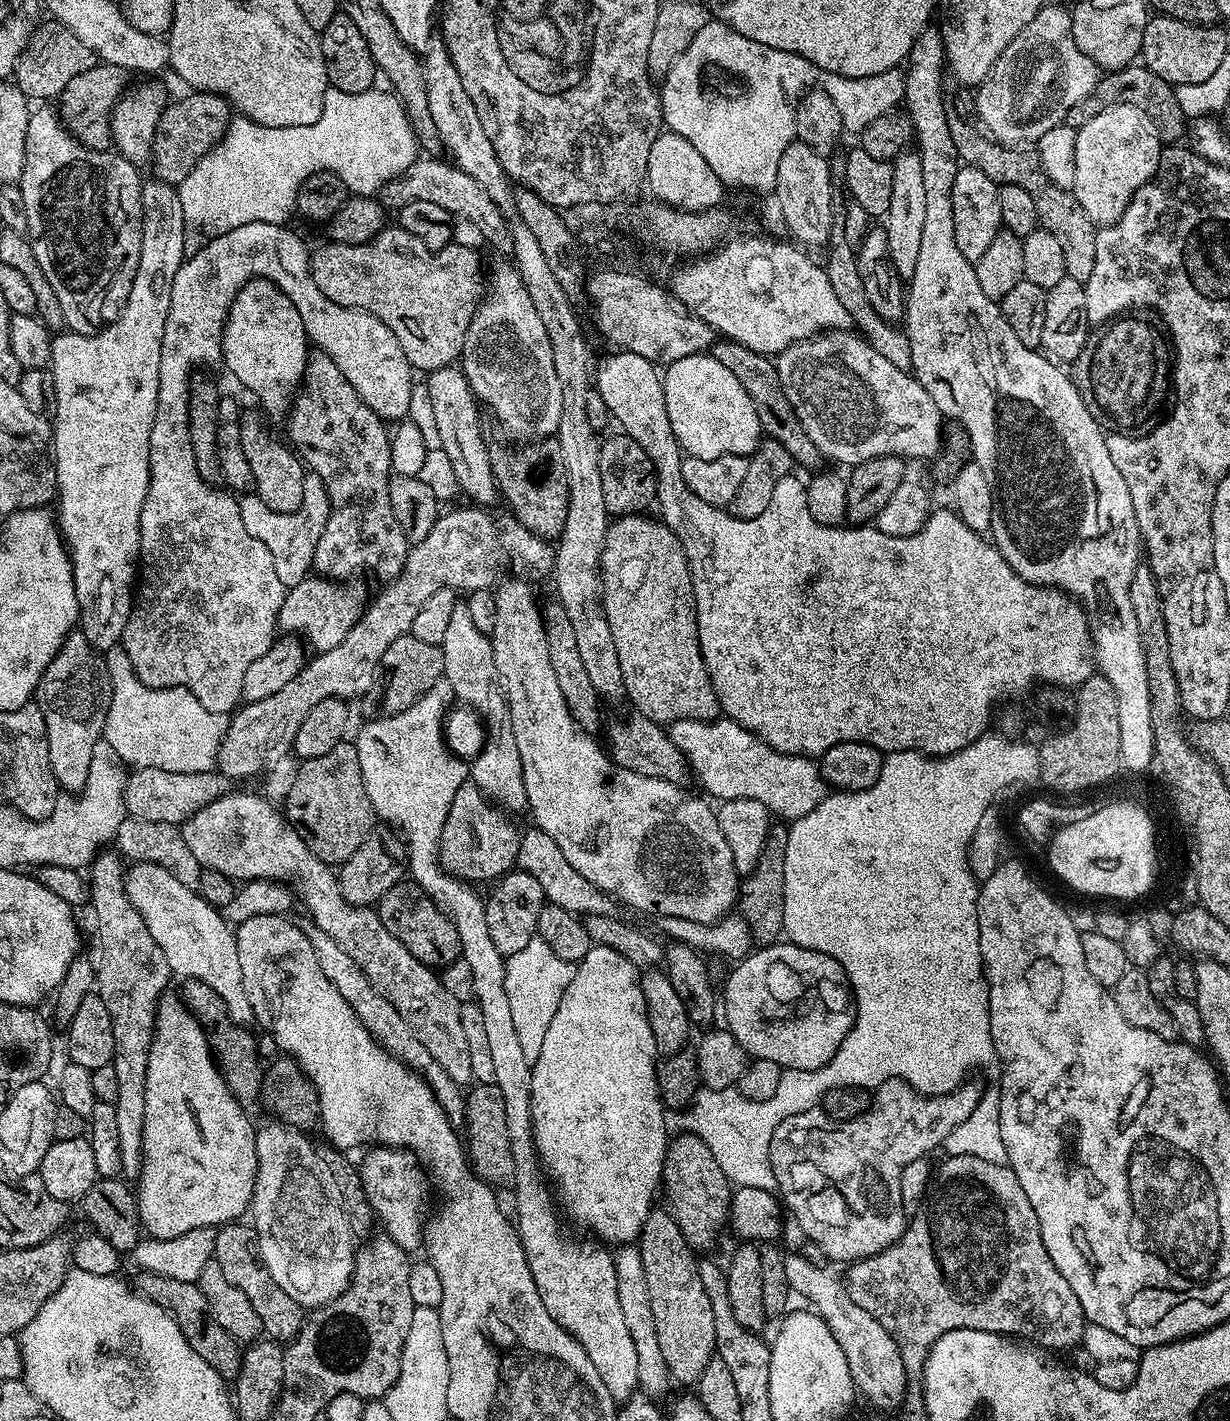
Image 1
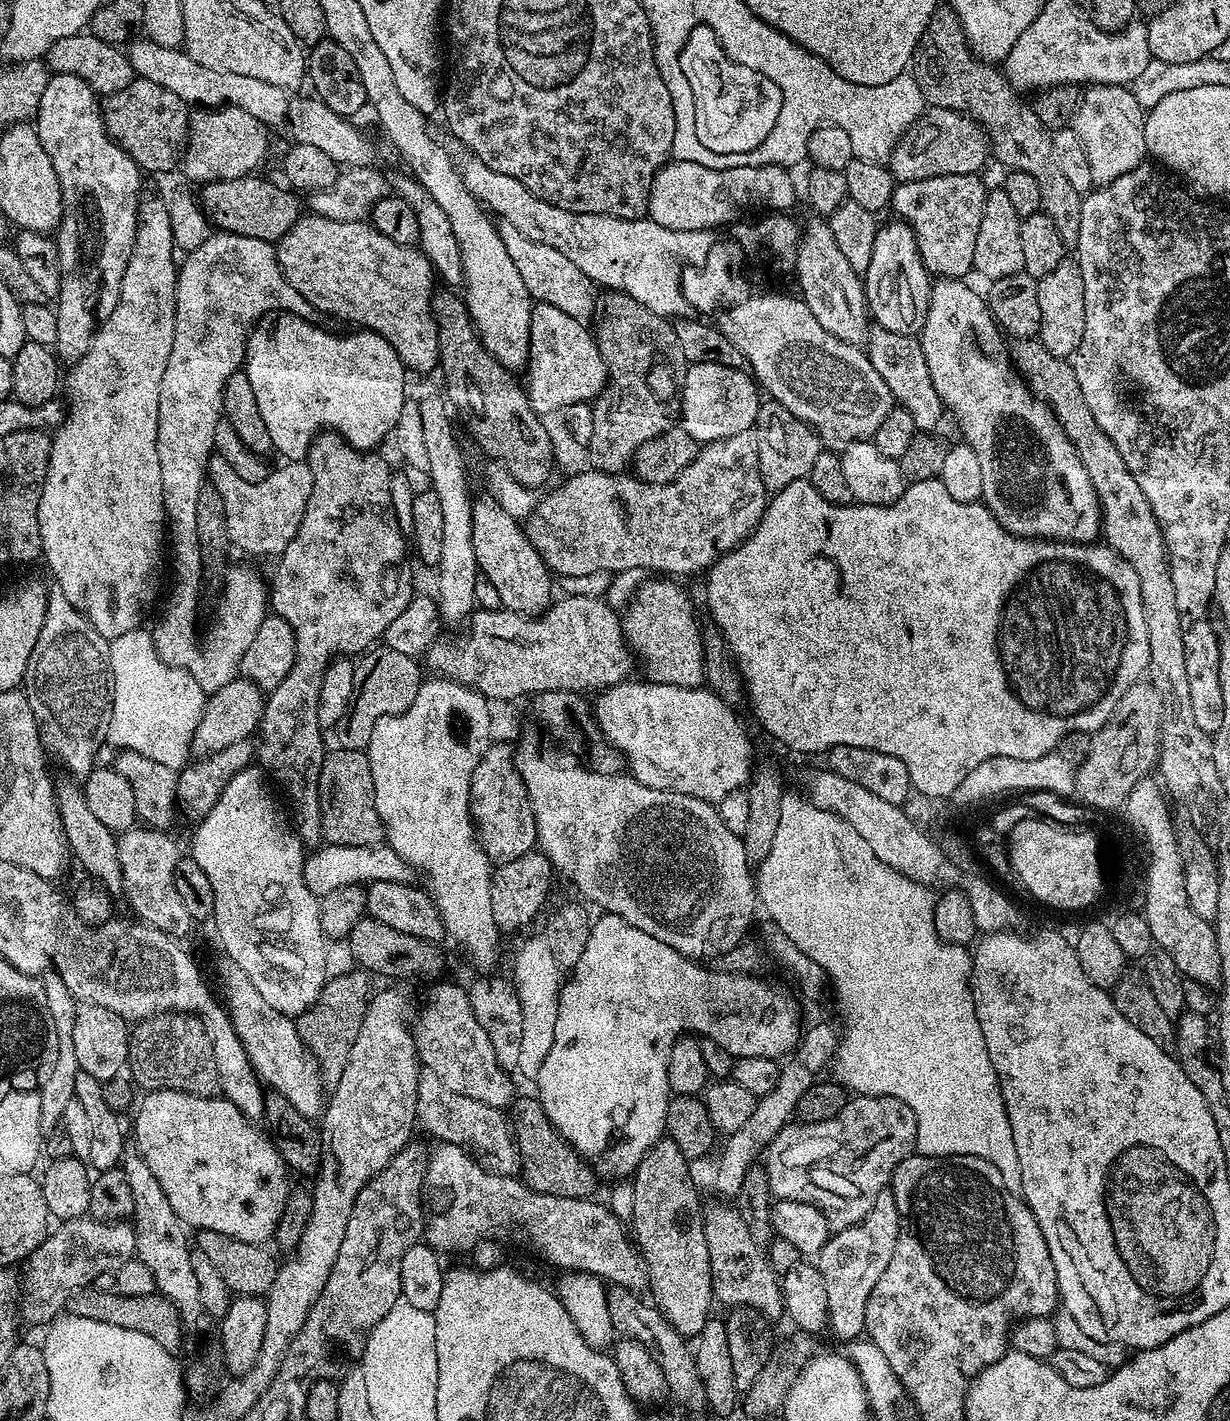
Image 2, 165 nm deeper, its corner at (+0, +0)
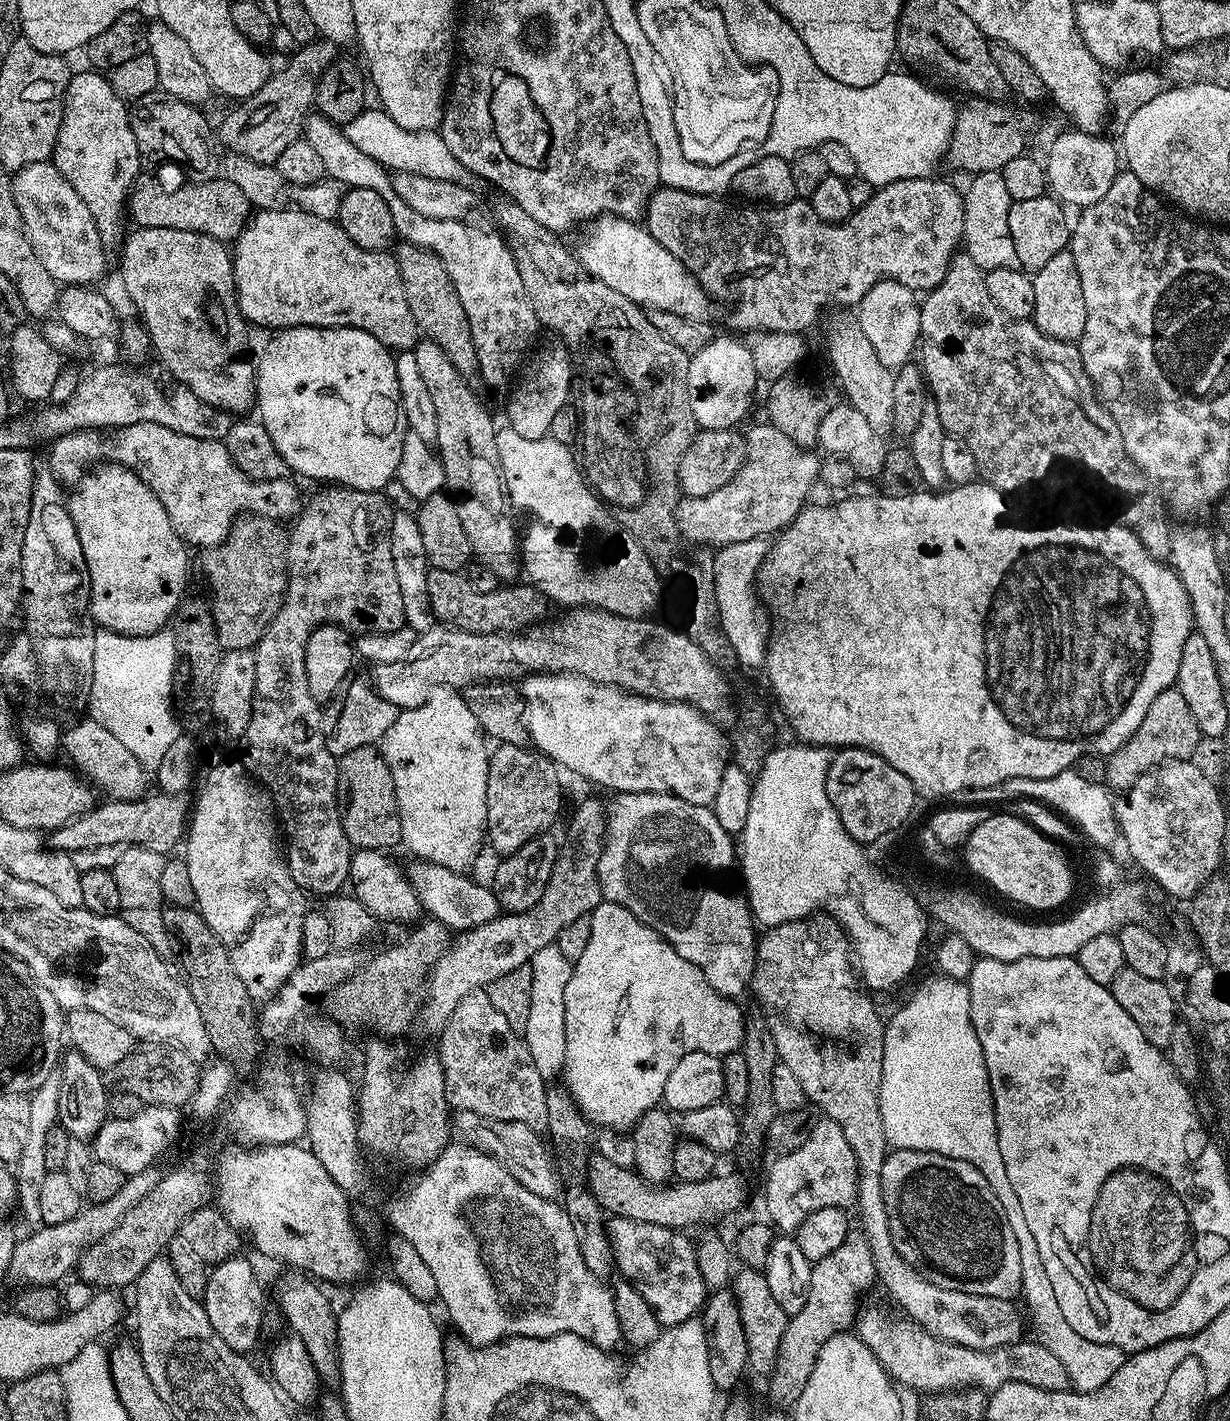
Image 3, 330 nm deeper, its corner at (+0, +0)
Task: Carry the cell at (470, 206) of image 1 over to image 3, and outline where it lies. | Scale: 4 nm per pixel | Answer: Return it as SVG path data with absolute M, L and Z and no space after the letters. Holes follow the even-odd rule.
M229 153L222 162L225 177L234 182L246 195L249 205L259 211L285 211L292 207L299 212L312 214L323 220L333 220L340 209L340 202L345 194L344 184L329 176L325 176L310 186L298 186L297 183L288 183L282 174L279 174L275 165L254 162L245 156Z

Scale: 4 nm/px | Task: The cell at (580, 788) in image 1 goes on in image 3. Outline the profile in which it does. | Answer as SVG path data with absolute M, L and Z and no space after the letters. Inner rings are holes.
M621 792L611 798L612 804L610 800L606 808L604 849L596 867L601 897L607 903L630 910L634 918L670 942L686 962L702 970L706 982L710 982L718 994L740 998L752 983L758 932L755 932L747 899L739 891L732 892L732 884L728 881L728 871L738 860L733 837L722 830L711 807L703 804L691 804L665 792Z

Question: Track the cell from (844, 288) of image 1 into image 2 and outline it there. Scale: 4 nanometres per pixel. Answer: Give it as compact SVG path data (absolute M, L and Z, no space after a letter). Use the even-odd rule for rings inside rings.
M876 326L867 335L866 353L871 365L888 384L893 399L910 414L917 431L935 431L934 428L939 424L942 414L944 415L944 407L934 389L934 382L931 381L919 337L894 334L893 331Z

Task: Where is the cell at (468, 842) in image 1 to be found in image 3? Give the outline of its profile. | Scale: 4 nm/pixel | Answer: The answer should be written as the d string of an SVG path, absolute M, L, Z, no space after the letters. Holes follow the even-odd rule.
M500 742L491 749L488 757L488 777L486 778L486 840L497 852L497 857L509 856L535 836L553 831L552 823L560 816L560 776L558 766L535 747L515 742Z

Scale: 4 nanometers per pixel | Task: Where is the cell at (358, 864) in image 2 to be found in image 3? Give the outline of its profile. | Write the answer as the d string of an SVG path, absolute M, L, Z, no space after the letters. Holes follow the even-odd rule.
M416 860L406 875L419 898L421 909L431 918L442 922L449 931L461 932L477 928L501 915L502 909L491 887L478 884L463 873L456 873L437 863Z

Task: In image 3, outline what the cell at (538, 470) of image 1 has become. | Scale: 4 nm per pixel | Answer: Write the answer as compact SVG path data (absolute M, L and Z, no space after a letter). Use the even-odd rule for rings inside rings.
M407 242L397 243L394 255L398 274L402 274L406 290L406 306L410 306L410 314L414 314L417 328L444 351L446 358L454 362L459 372L475 373L477 371L475 342L470 338L466 310L462 310L462 302L458 302L458 290L454 290L454 282L450 282L446 266L442 266L442 262L430 250Z

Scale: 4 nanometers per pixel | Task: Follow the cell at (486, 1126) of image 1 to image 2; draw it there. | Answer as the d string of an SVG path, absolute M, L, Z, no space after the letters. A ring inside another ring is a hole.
M537 1114L532 1120L532 1128L537 1132L528 1132L519 1141L520 1170L524 1184L530 1190L538 1190L538 1194L554 1194L558 1198L589 1199L596 1188L598 1177L595 1168L586 1163L578 1155L576 1149L570 1147L562 1138L562 1134L552 1123L550 1118Z

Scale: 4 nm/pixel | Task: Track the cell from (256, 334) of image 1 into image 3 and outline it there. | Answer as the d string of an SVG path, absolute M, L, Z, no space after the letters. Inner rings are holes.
M281 328L268 340L268 345L264 348L260 360L256 364L256 408L258 409L258 419L263 424L264 429L270 434L270 438L274 438L274 446L278 446L278 454L282 454L282 458L288 463L289 469L293 473L301 472L304 476L309 476L312 480L324 480L320 482L331 482L336 486L346 488L357 488L358 490L366 490L367 492L379 492L384 490L387 483L397 479L399 470L399 459L402 458L403 438L406 431L404 422L404 411L400 405L400 391L398 390L398 372L396 370L396 356L393 349L388 348L382 342L378 342L378 338L374 334L366 334L366 330L358 330L357 328Z

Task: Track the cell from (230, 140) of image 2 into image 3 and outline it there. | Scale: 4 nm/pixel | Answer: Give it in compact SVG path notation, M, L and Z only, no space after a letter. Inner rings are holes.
M317 38L310 44L297 47L295 51L292 61L281 72L273 71L268 81L260 88L258 93L258 101L260 100L261 104L260 112L232 112L221 122L220 128L218 124L219 143L223 147L225 144L229 153L245 156L253 159L254 162L275 165L278 157L285 152L286 146L290 146L290 142L301 139L305 123L316 103L318 82L324 71L338 58L338 48L329 40Z

